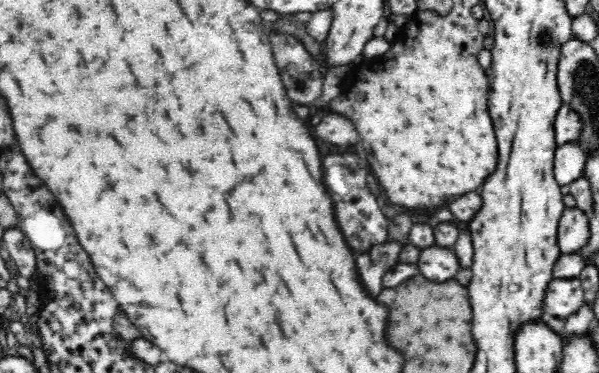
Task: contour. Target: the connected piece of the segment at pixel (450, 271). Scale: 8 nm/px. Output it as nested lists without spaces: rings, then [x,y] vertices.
[[[432,245],[421,250],[422,254],[417,265],[429,281],[444,282],[458,274],[461,266],[452,248]]]

